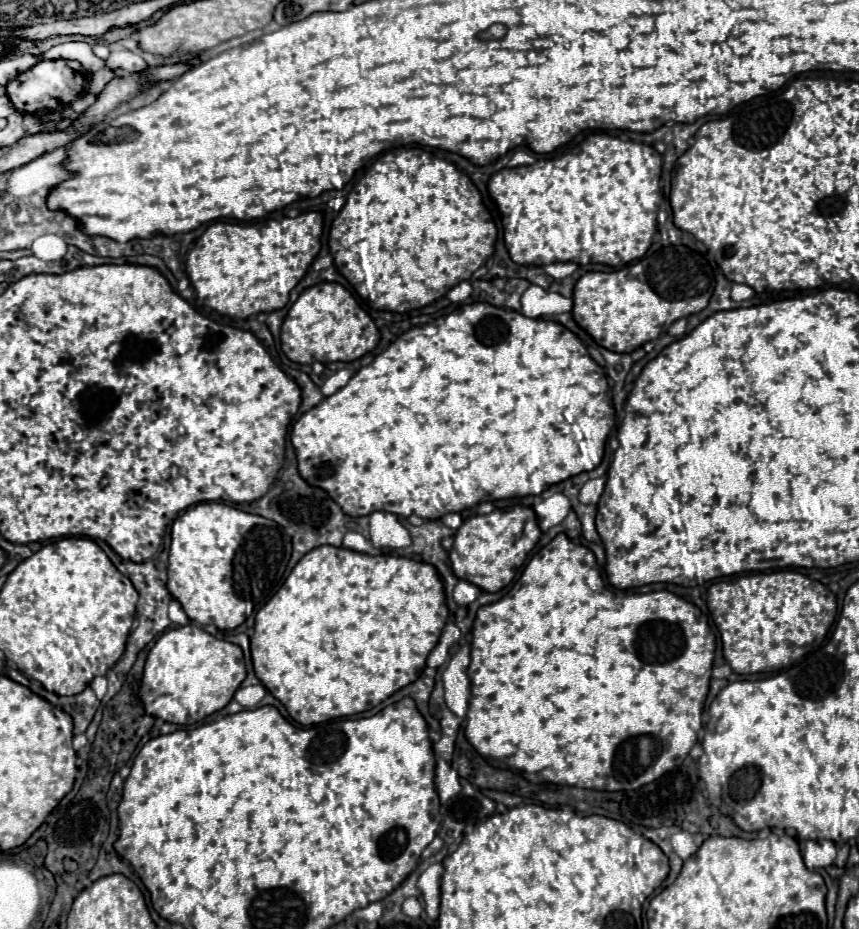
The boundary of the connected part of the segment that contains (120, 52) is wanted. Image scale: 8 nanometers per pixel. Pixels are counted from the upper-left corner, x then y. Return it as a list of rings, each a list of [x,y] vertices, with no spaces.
[[[112,49],[106,65],[112,69],[124,69],[124,71],[138,71],[138,67],[148,67],[138,53],[132,53],[128,49]]]

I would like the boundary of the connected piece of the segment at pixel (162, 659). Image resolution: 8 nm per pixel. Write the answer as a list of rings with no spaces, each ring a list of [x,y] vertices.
[[[192,623],[168,629],[154,643],[146,657],[140,697],[146,715],[176,725],[190,725],[226,707],[244,677],[246,665],[242,649],[224,639],[216,639],[200,625]]]

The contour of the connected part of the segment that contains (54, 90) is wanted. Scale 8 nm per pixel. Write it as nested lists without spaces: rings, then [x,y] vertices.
[[[38,61],[34,67],[26,69],[6,85],[6,95],[20,113],[34,113],[42,109],[56,111],[62,109],[66,101],[76,101],[76,95],[82,95],[86,91],[88,81],[90,77],[78,61]]]

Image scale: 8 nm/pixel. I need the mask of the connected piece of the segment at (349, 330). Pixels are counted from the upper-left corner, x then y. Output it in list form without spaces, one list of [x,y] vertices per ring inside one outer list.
[[[318,283],[308,287],[290,307],[282,323],[282,351],[296,363],[356,361],[370,353],[380,339],[372,317],[358,305],[354,295],[340,283]]]

